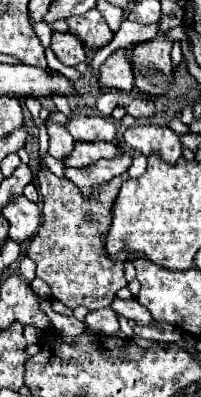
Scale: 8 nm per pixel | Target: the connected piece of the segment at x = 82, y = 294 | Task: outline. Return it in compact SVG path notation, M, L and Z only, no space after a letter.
M43 169L37 175L39 193L43 197L43 223L29 243L27 255L37 265L37 277L43 279L51 287L53 297L69 309L75 309L77 305L85 305L89 311L111 307L117 291L127 285L123 263L109 261L99 239L111 225L111 209L121 183L121 177L113 177L99 195L87 199L73 183L55 177L49 169Z

